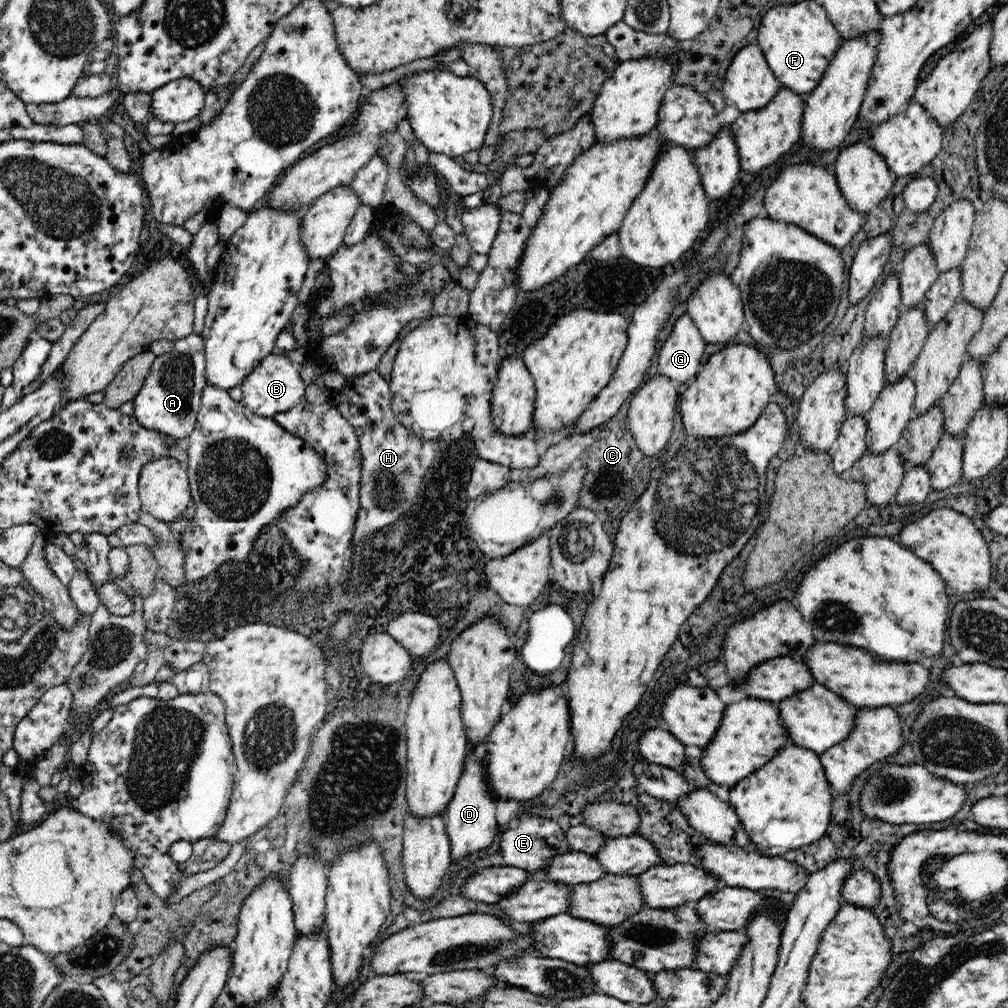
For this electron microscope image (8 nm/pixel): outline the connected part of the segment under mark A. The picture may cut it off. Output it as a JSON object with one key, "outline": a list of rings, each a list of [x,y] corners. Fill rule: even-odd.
{"outline":[[[196,333],[175,341],[171,352],[164,353],[154,360],[144,386],[133,399],[134,417],[140,425],[174,439],[190,437],[196,426],[201,395],[209,384],[205,376],[204,339]]]}

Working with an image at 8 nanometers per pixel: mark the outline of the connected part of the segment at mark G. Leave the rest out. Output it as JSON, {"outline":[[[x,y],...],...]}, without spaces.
{"outline":[[[690,315],[680,316],[658,354],[660,374],[670,381],[688,384],[704,367],[701,360],[706,345]]]}

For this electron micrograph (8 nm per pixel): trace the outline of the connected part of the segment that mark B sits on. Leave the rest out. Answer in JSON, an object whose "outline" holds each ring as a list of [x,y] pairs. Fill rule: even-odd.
{"outline":[[[272,352],[242,382],[242,403],[252,412],[270,418],[280,411],[287,411],[305,398],[306,383],[297,367],[283,352]]]}

